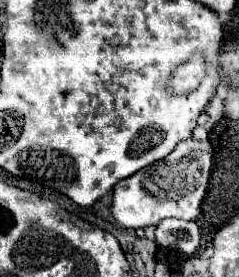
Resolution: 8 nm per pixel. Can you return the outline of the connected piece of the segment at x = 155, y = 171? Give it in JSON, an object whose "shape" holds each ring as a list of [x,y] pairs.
{"shape":[[[182,140],[164,160],[142,168],[134,176],[124,178],[114,186],[112,216],[118,220],[118,224],[128,228],[156,226],[164,218],[196,220],[200,216],[202,198],[208,188],[212,156],[214,148],[208,140]]]}

